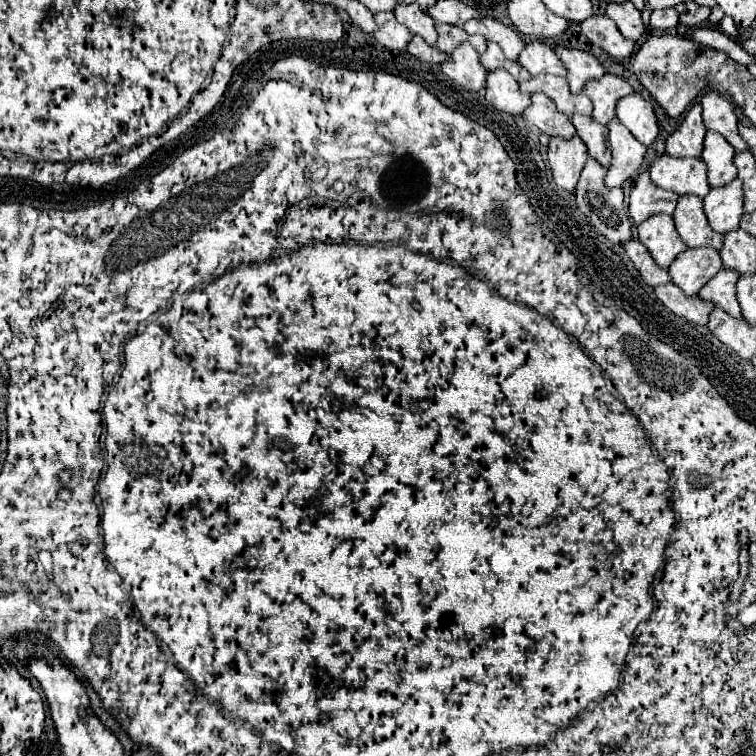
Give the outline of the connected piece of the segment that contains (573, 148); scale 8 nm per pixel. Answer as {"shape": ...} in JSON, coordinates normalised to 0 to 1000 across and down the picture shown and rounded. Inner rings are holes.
{"shape":[[[763,179],[753,187],[742,184],[726,187],[726,213],[731,218],[731,237],[739,250],[761,255],[776,208],[779,205],[774,202],[774,192],[769,192],[769,184]]]}

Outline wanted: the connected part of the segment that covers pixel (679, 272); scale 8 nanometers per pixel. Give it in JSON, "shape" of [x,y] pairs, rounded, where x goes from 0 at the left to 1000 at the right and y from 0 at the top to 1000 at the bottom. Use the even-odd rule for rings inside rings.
{"shape":[[[909,329],[890,345],[885,364],[909,393],[919,393],[927,380],[954,358],[954,353],[954,340],[946,329]]]}

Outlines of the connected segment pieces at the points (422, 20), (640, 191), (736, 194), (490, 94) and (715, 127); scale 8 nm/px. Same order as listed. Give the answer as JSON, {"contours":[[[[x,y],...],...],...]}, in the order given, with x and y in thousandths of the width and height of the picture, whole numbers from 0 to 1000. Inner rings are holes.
{"contours":[[[[528,4],[520,15],[522,25],[544,38],[546,46],[557,46],[567,60],[578,57],[578,38],[573,25],[554,12],[554,7],[533,7]]],[[[848,229],[840,239],[837,239],[837,250],[835,250],[835,261],[832,261],[832,284],[840,292],[840,298],[851,295],[853,290],[858,290],[861,284],[869,282],[882,282],[890,284],[893,274],[896,274],[896,258],[869,250],[861,237],[858,229]]],[[[972,237],[956,250],[940,247],[930,269],[933,284],[943,306],[959,311],[978,303],[978,292],[983,287],[983,245],[978,237]]],[[[652,94],[644,99],[644,134],[673,152],[692,152],[702,139],[700,126],[687,120],[687,110],[671,94]]],[[[940,120],[940,123],[930,126],[927,139],[930,139],[930,163],[933,163],[933,168],[938,173],[954,176],[967,189],[972,202],[991,200],[988,192],[978,181],[972,144],[970,144],[970,139],[959,128],[954,128],[951,123]]]]}

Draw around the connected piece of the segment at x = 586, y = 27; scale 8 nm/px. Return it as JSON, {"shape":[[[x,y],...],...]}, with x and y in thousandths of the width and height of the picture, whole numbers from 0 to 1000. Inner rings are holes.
{"shape":[[[782,20],[769,30],[769,38],[771,38],[771,46],[784,60],[795,62],[800,70],[806,70],[816,81],[832,75],[840,65],[840,57],[824,52],[816,33],[800,20]]]}

